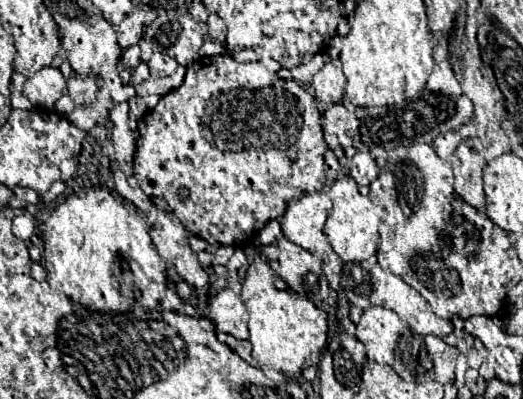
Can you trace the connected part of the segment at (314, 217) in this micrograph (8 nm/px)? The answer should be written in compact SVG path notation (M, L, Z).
M315 190L315 192L301 194L301 198L295 198L295 200L287 206L287 210L285 210L284 214L279 217L278 221L281 225L281 232L283 232L283 236L285 236L285 238L289 238L293 244L297 244L297 246L301 246L301 248L305 248L305 250L309 250L311 254L315 254L315 256L319 256L319 258L321 258L321 262L323 262L323 272L327 274L329 282L335 286L337 296L339 296L339 298L343 298L343 300L341 300L343 304L341 304L339 312L337 312L337 318L339 318L341 326L343 326L347 332L351 332L351 330L353 330L353 324L351 324L351 320L349 320L349 304L345 302L343 290L339 290L339 288L337 288L339 272L341 272L341 260L337 258L337 254L331 250L331 246L327 244L325 236L321 234L321 226L323 226L325 216L327 216L327 212L329 212L329 210L331 210L331 200L329 200L329 196L327 196L325 192Z

